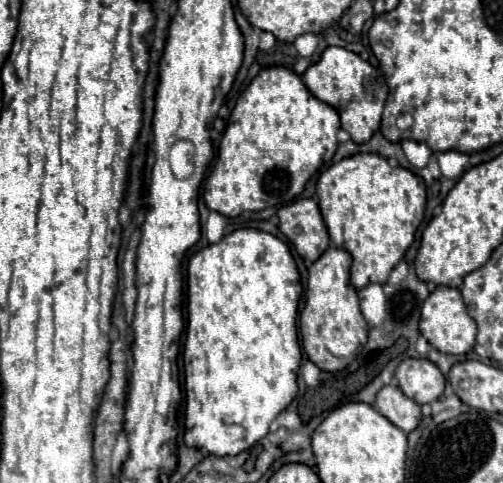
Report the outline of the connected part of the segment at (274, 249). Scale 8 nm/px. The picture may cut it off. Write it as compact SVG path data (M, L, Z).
M239 228L189 258L187 262L187 336L185 336L185 348L183 348L185 398L187 398L187 410L185 410L185 444L187 446L203 448L215 456L239 454L251 448L257 440L261 440L269 432L269 426L275 420L275 416L283 408L287 408L291 400L297 396L297 370L301 364L301 346L297 338L297 308L299 308L301 292L303 288L299 282L299 272L297 272L289 246L281 238L263 230Z

